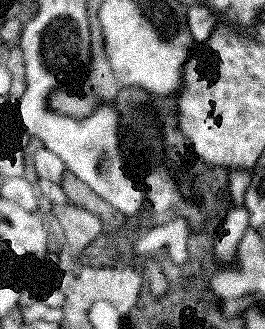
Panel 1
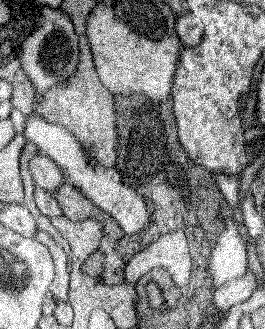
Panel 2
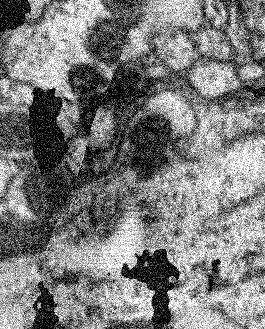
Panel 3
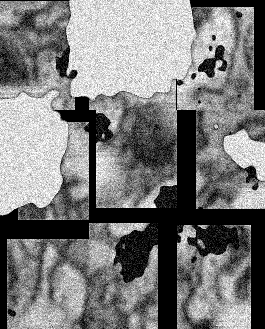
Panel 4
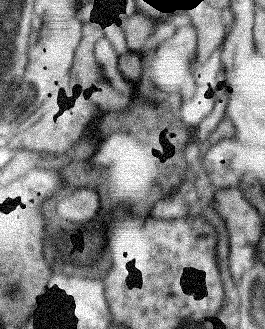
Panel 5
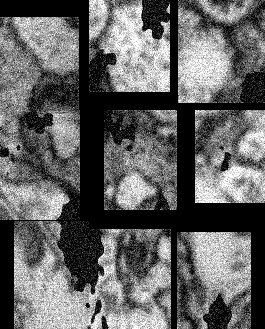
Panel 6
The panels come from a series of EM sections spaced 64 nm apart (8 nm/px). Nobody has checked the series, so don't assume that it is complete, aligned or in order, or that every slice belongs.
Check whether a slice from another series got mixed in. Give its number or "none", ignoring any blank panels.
3

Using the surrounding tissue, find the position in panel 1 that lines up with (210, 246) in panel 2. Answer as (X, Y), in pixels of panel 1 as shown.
(205, 233)

